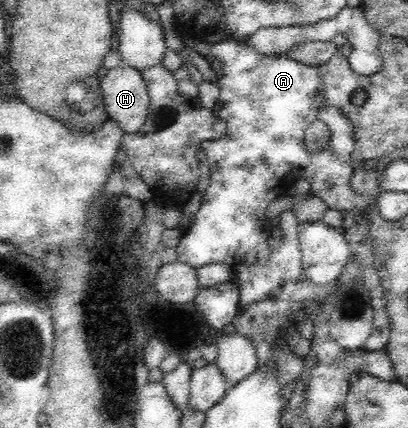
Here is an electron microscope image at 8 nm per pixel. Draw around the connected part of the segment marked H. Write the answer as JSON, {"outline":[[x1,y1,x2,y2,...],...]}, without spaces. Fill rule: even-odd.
{"outline":[[124,64,108,69,108,73,101,79,99,90,109,118,120,124,125,133,133,133,142,128,147,117,149,96,145,80,139,70]]}

